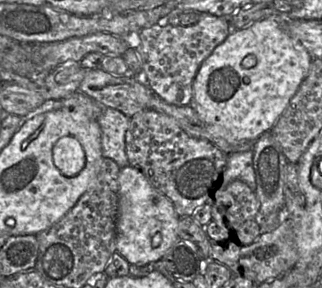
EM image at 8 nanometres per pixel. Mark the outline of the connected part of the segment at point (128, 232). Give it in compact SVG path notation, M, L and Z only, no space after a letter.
M131 165L121 168L118 177L116 252L130 265L152 265L162 259L179 239L179 220L172 202L139 169Z

